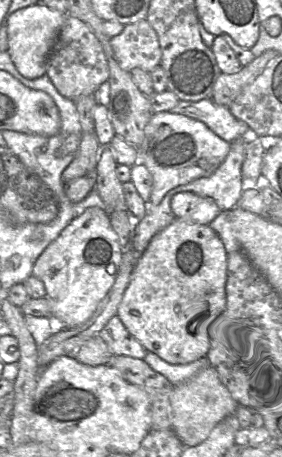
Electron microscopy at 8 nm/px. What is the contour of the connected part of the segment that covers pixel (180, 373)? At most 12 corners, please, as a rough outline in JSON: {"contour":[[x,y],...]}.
{"contour":[[151,352],[143,360],[172,385],[212,364],[210,354],[194,362],[169,364]]}

